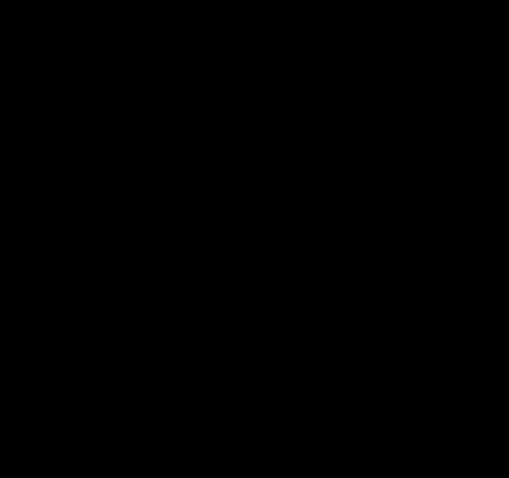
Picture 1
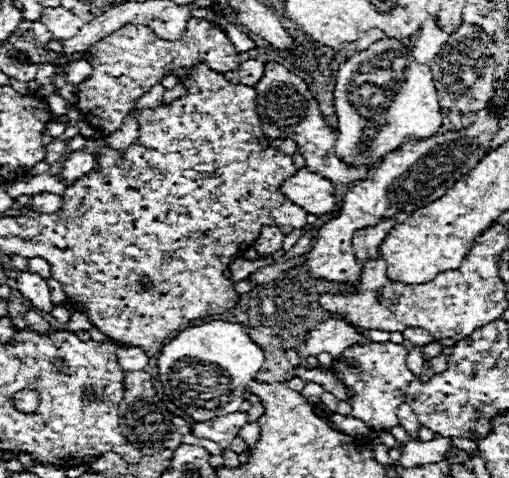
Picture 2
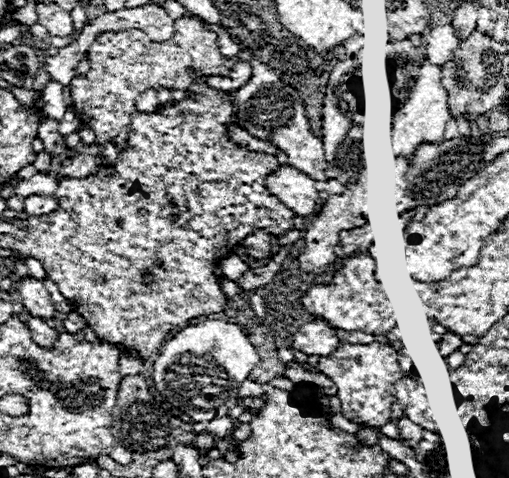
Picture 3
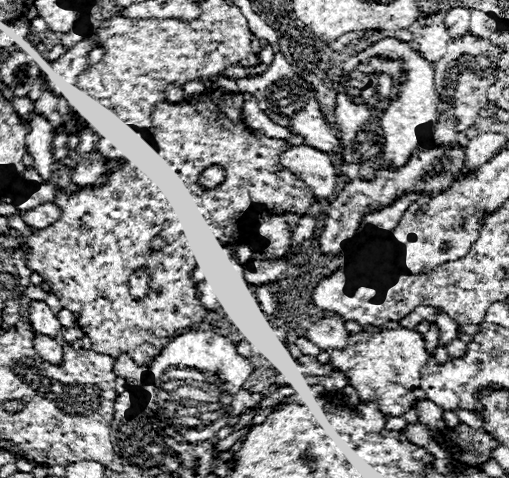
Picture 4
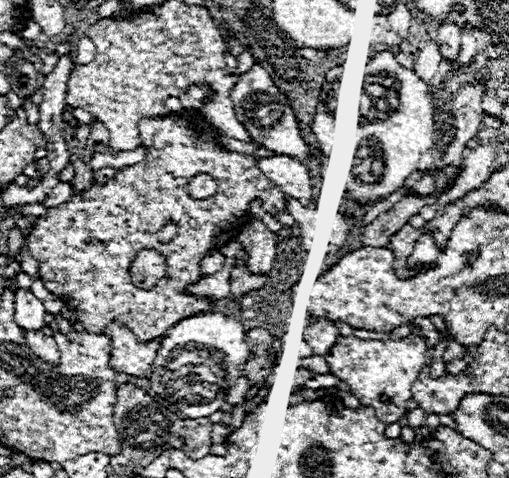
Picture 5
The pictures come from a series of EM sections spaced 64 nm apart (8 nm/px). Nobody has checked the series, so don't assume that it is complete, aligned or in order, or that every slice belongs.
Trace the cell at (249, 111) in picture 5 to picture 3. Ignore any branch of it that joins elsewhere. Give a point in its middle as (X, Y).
(270, 110)

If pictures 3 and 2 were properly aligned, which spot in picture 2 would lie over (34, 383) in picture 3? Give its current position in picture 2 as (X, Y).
(41, 382)

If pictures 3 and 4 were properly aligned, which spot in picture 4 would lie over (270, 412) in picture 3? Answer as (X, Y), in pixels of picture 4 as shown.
(271, 417)

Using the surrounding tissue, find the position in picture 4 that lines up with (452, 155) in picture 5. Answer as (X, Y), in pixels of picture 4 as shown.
(449, 144)

